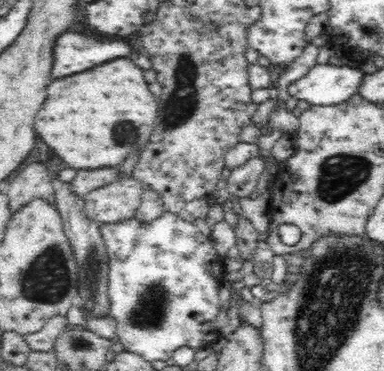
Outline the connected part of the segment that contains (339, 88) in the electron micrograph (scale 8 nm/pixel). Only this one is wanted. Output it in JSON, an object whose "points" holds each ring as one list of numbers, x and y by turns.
{"points":[[314,64,304,77,290,83,287,91,297,101,307,101,310,105,332,105,346,101,357,93,358,86,366,73,354,66,336,66,331,64]]}

